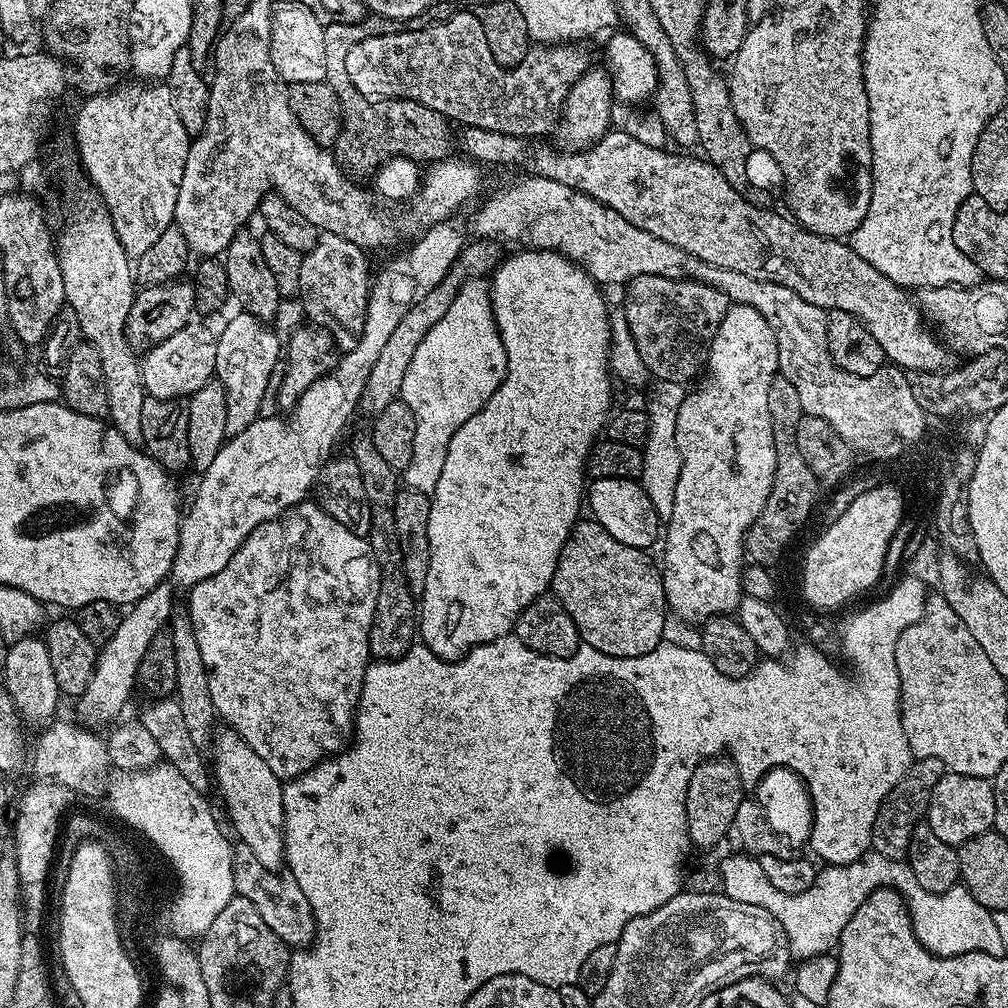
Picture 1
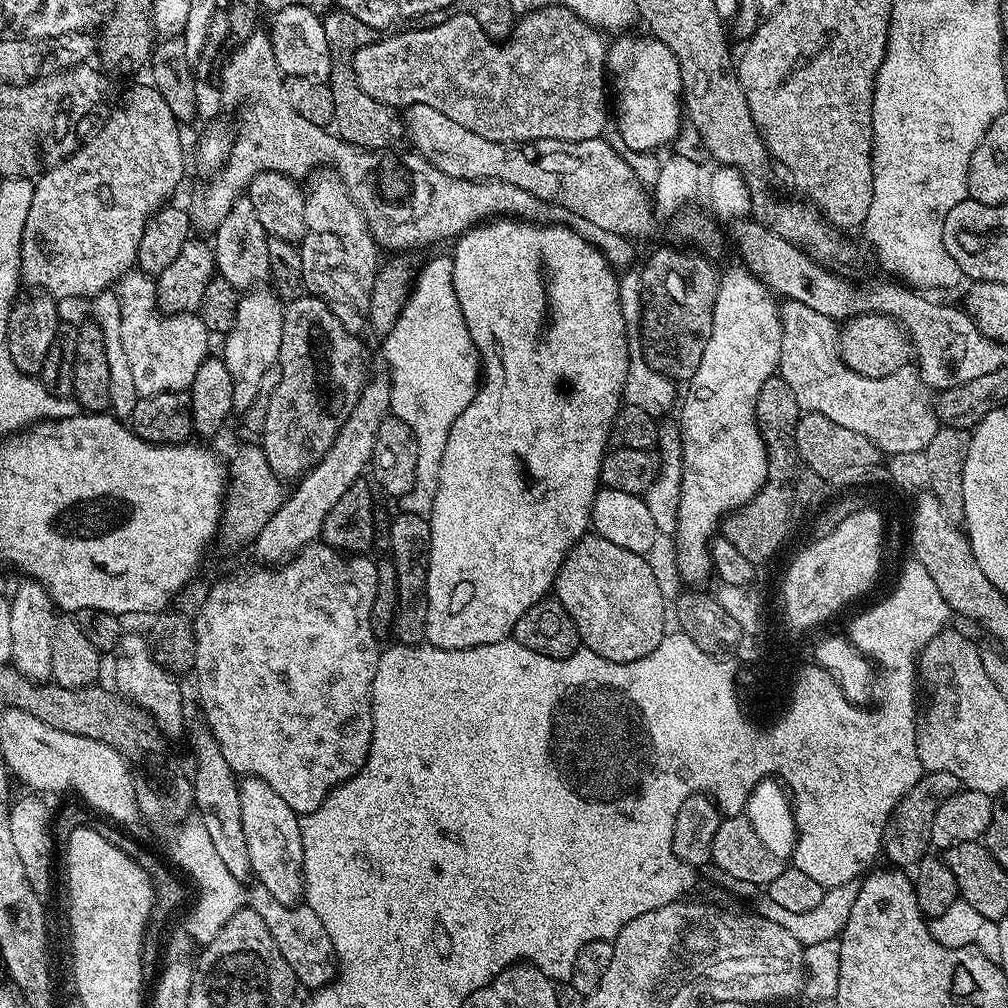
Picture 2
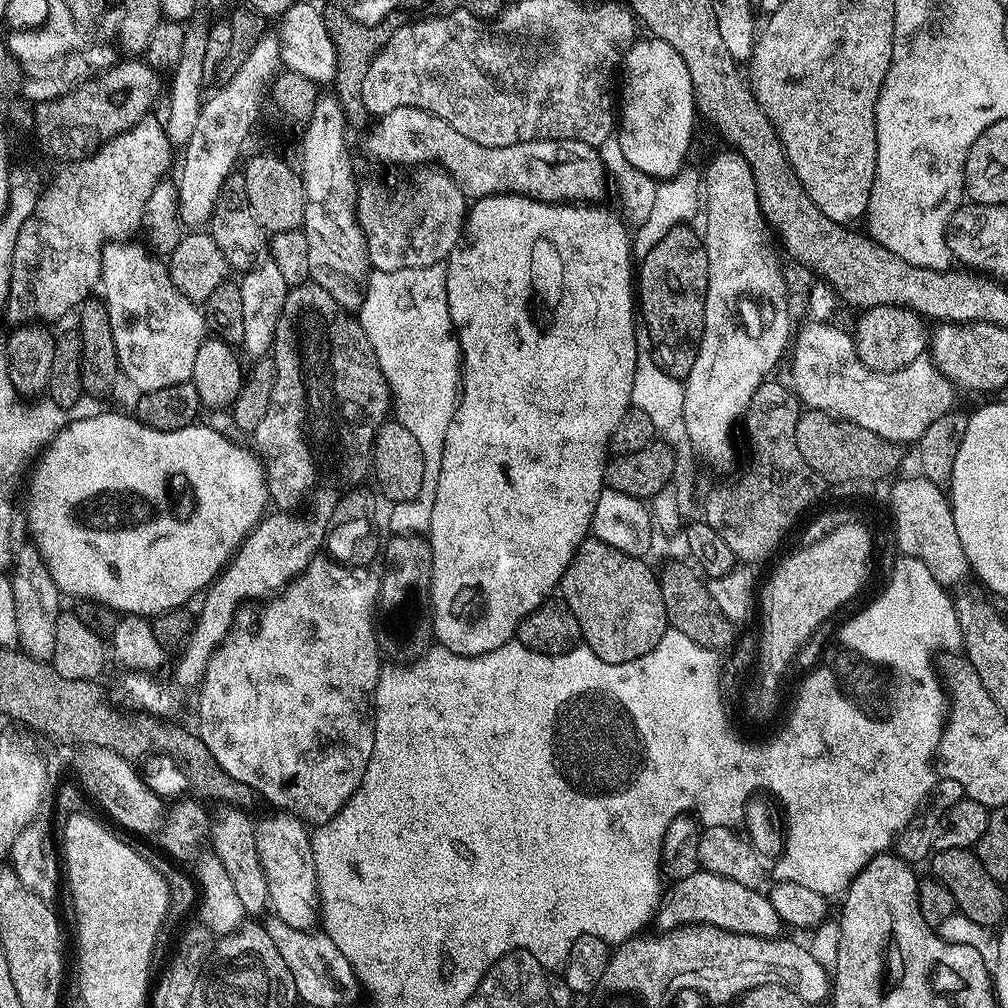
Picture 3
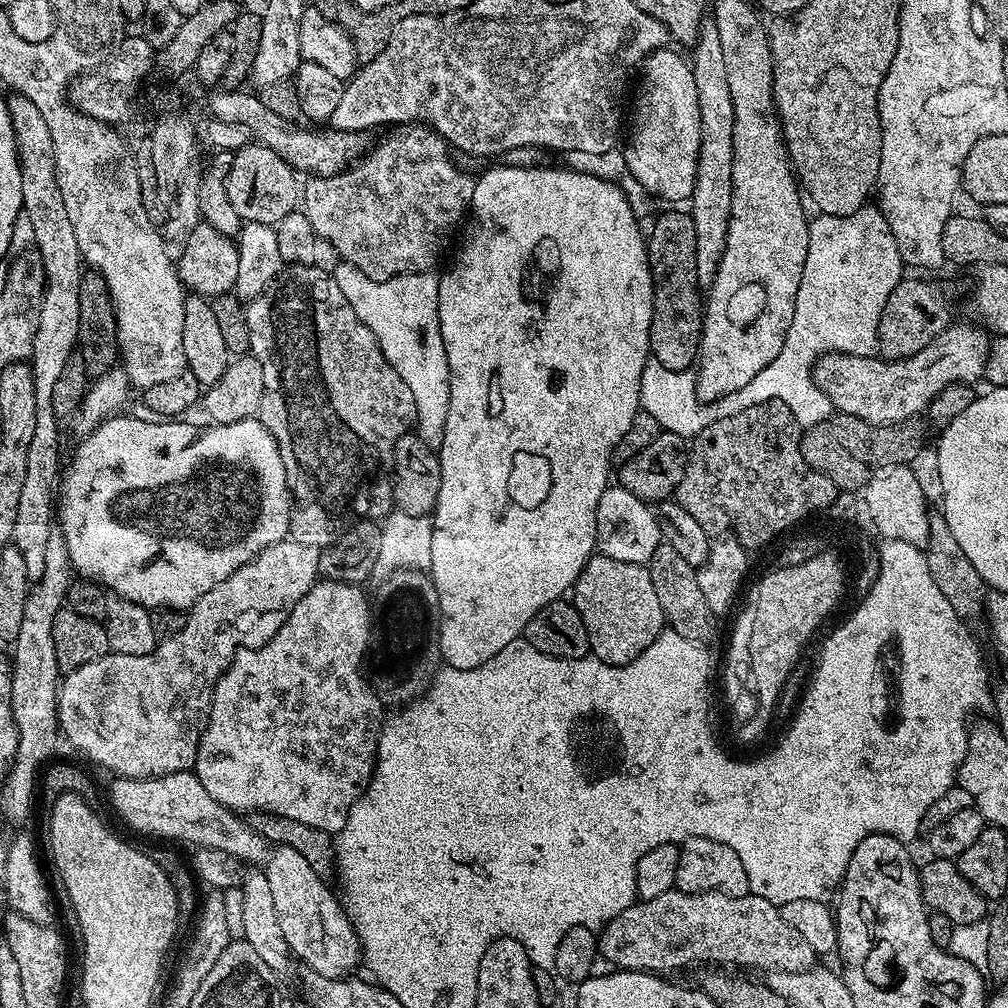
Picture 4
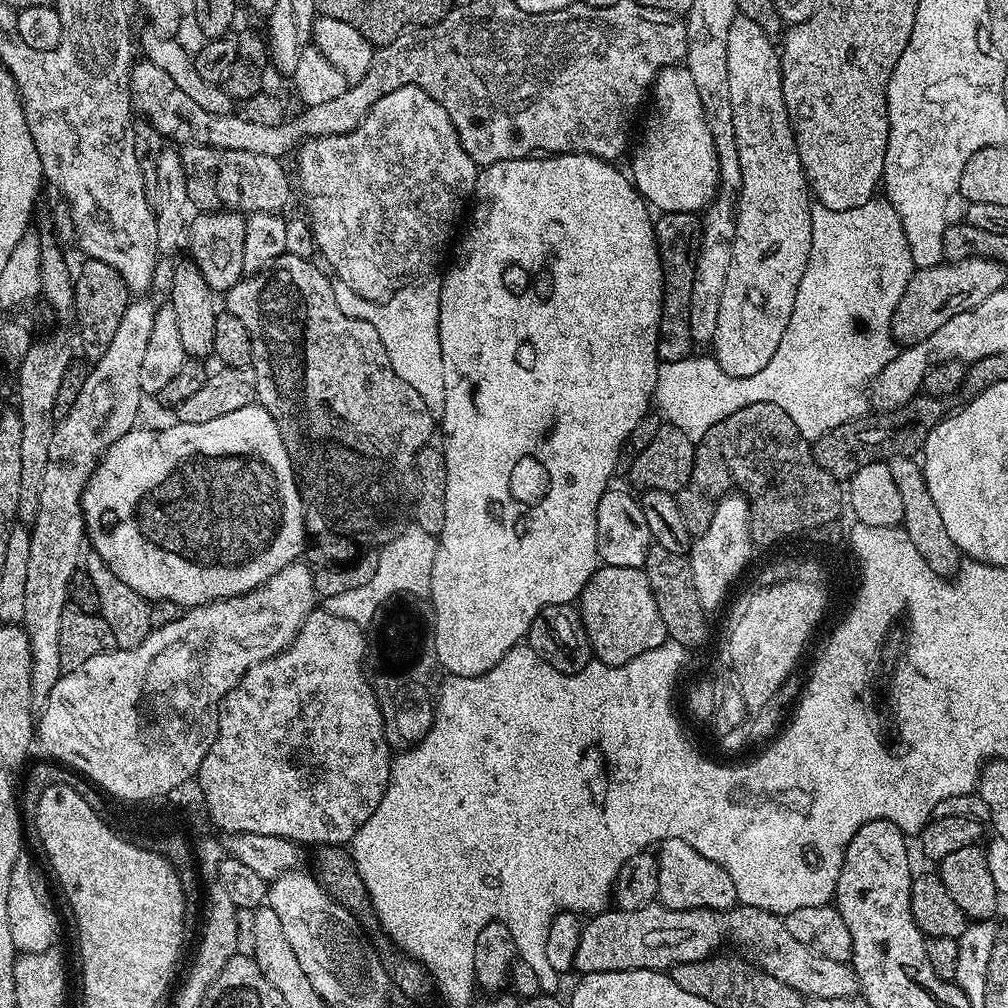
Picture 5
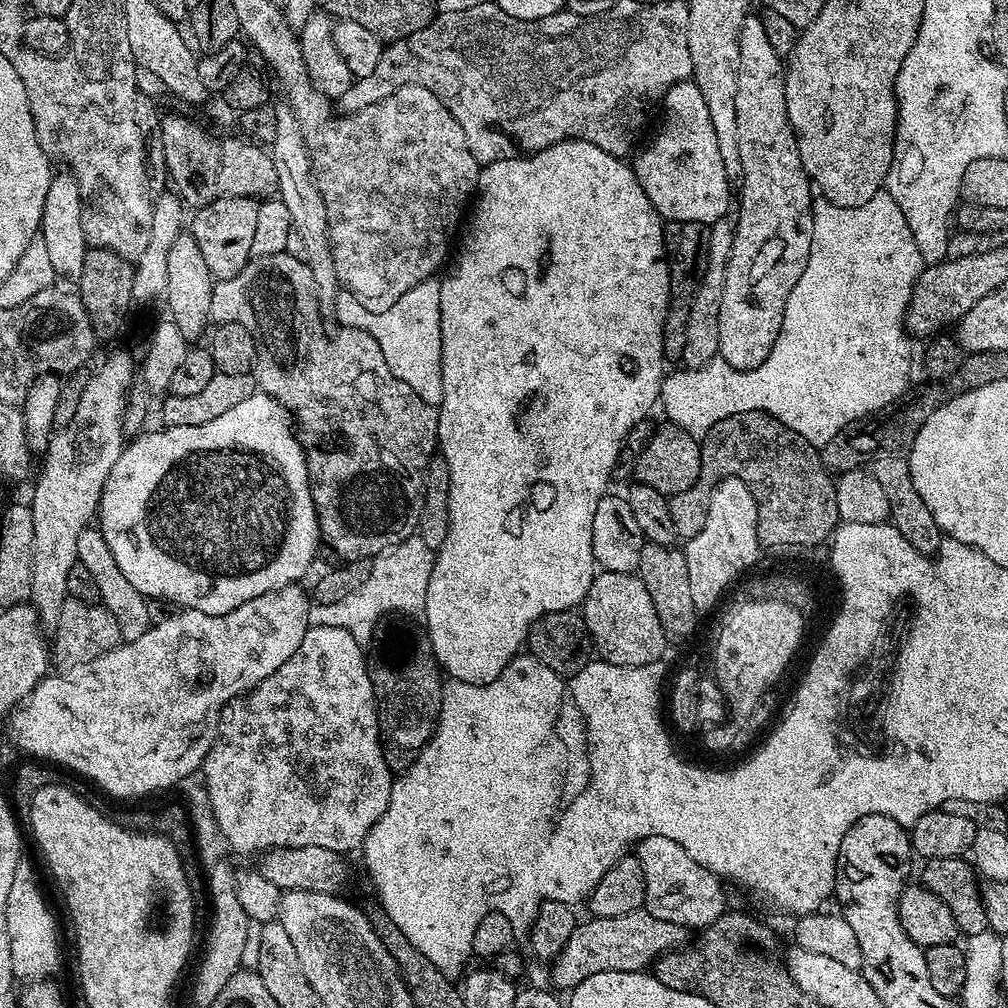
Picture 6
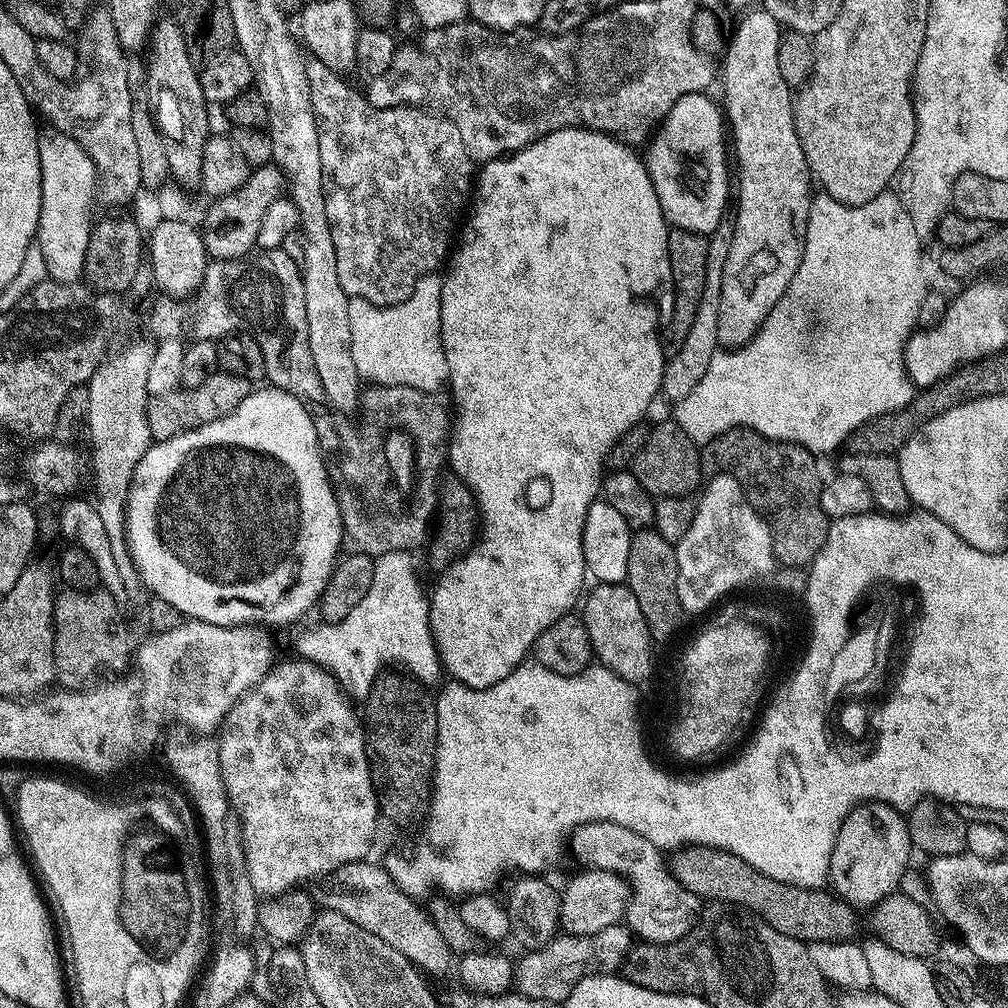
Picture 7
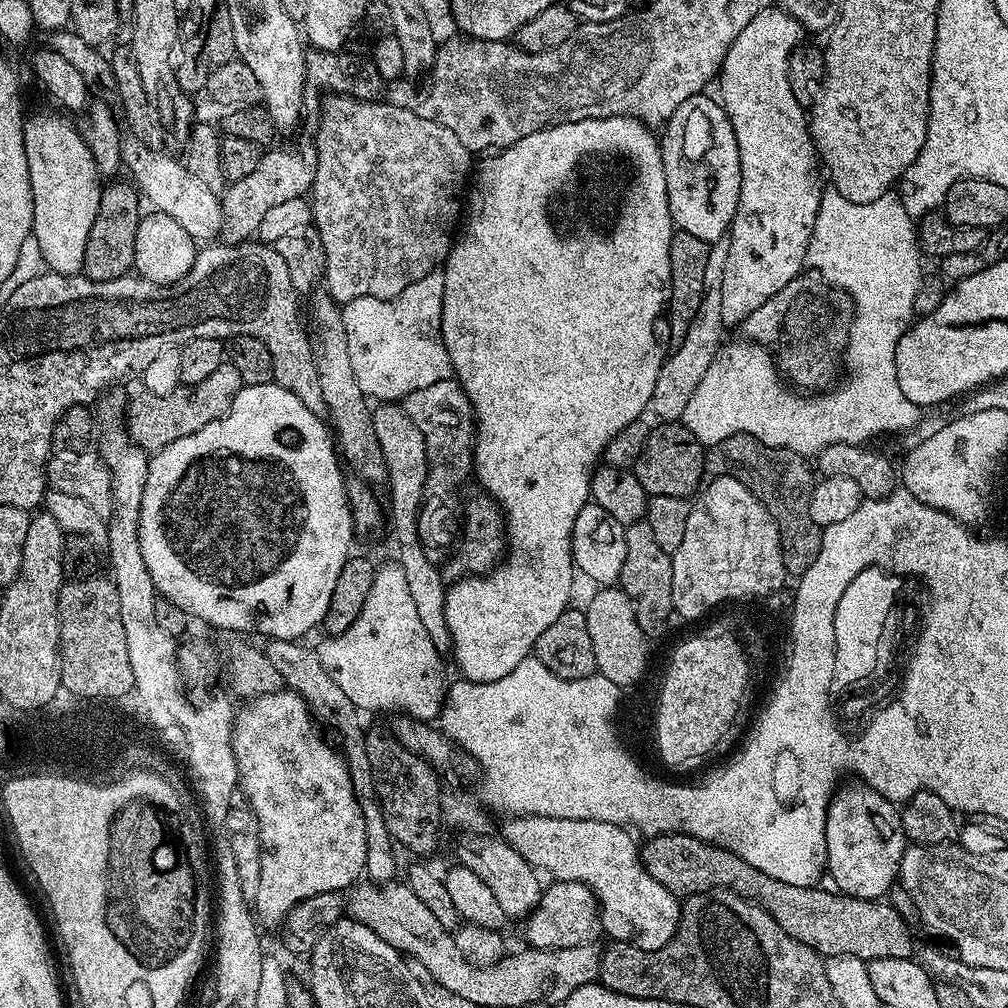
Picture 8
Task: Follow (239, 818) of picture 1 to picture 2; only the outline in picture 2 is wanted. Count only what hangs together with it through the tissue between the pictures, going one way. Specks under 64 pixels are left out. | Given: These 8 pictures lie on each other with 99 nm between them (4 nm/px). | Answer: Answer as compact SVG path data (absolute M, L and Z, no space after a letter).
M246 776L239 781L240 805L242 806L242 831L246 833L246 850L250 850L250 866L255 879L279 904L295 905L304 891L302 870L301 817L262 778Z

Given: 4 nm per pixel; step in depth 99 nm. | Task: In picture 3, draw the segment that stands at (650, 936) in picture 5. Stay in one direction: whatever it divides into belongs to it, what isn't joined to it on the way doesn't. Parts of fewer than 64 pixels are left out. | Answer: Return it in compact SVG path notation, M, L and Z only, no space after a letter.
M698 870L690 878L682 878L663 893L660 906L654 915L654 924L660 930L673 930L689 925L708 925L723 932L739 936L757 936L762 940L779 937L782 925L774 906L763 891L742 886L730 878L722 878L713 872Z

